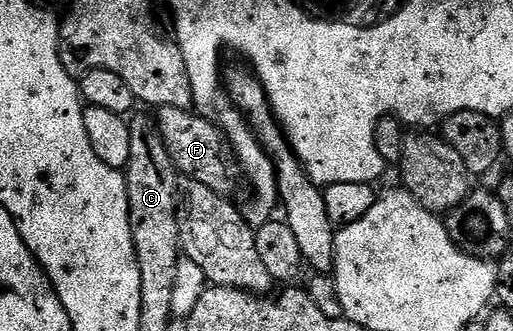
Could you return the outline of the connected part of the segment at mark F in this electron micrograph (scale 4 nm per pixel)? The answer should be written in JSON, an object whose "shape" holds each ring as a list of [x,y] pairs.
{"shape":[[[158,108],[157,122],[165,149],[169,149],[169,157],[182,178],[201,181],[201,185],[213,189],[213,193],[230,196],[235,187],[235,175],[231,172],[233,155],[228,140],[220,128],[218,131],[209,120],[194,113],[199,114],[191,109]]]}

